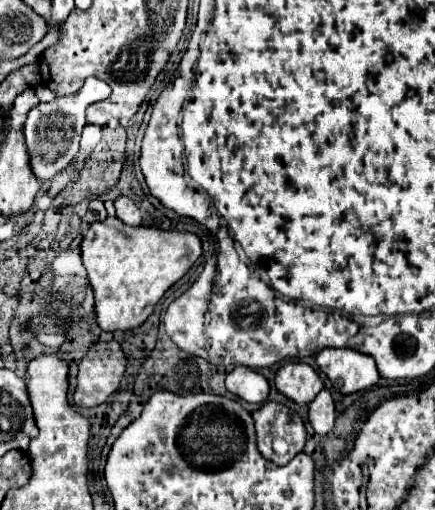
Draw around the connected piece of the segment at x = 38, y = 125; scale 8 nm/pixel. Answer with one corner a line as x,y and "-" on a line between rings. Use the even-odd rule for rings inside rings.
88,77
88,81
84,83
84,89
80,89
80,93
66,95
66,97
56,97
50,103
38,103
28,113
28,119
24,123
24,135
26,135
26,145
28,145
28,151
30,151
32,169
34,169
36,177
40,181
52,179
56,173
64,171
68,167
68,163
74,161
74,157
78,153
78,143
80,143
82,129
86,125
86,107
90,103
106,99
108,95
110,95
110,87
102,79
-
54,149
62,149
62,161
64,161
64,165
56,165
54,163
54,157
56,157

